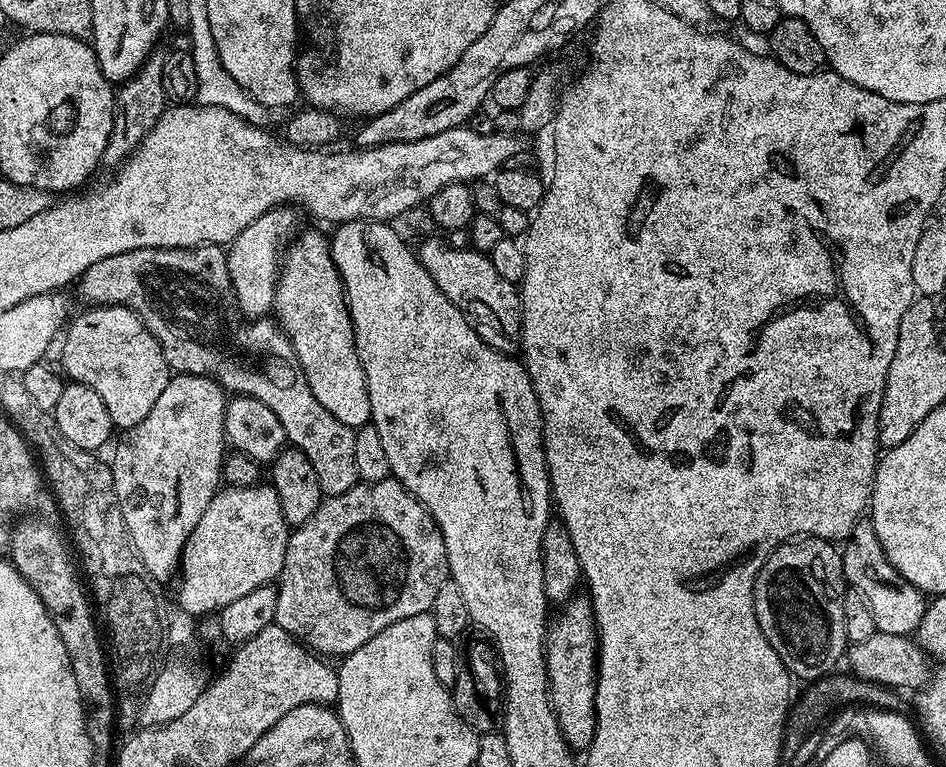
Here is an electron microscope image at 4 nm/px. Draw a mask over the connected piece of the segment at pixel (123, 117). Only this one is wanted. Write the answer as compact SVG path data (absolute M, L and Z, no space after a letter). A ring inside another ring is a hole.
M153 54L148 61L139 68L128 80L119 85L116 92L116 117L110 132L108 145L104 151L103 163L119 166L136 151L144 142L145 136L154 130L154 126L162 118L162 114L169 107L168 95L162 86L162 70L164 69L164 56Z

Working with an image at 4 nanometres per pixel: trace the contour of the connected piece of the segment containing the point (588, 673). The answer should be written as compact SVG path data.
M573 598L555 613L544 638L544 666L548 671L548 695L560 732L568 747L587 750L596 729L596 673L598 641L596 619L587 599Z

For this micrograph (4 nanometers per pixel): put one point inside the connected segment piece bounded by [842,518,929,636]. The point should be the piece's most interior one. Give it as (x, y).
(898, 607)

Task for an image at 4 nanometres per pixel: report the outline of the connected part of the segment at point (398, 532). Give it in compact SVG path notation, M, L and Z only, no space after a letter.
M395 478L373 484L358 482L353 488L346 490L346 494L321 499L315 514L304 524L291 529L286 546L286 558L282 562L282 570L278 577L277 610L274 623L282 626L282 630L286 630L301 644L321 657L343 658L354 650L358 650L358 646L370 642L370 638L374 638L374 634L386 630L386 626L394 626L394 622L402 622L402 618L414 618L418 614L429 611L434 602L434 594L438 594L442 582L446 582L448 579L450 577L448 559L446 558L446 542L442 538L442 530L438 530L431 514Z

